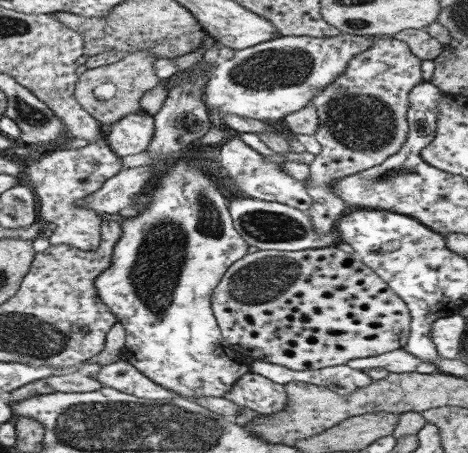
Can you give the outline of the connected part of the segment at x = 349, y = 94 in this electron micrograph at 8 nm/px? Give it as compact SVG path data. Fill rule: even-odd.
M372 37L372 40L373 45L352 58L346 70L330 86L316 94L310 102L317 108L320 127L313 135L320 143L321 149L309 164L309 177L305 187L312 199L307 215L314 230L319 234L333 232L337 220L347 210L345 202L333 191L331 184L335 184L339 178L378 166L402 148L408 134L406 114L409 94L412 87L424 82L420 69L422 60L412 54L410 47L404 41L393 37L389 39Z

